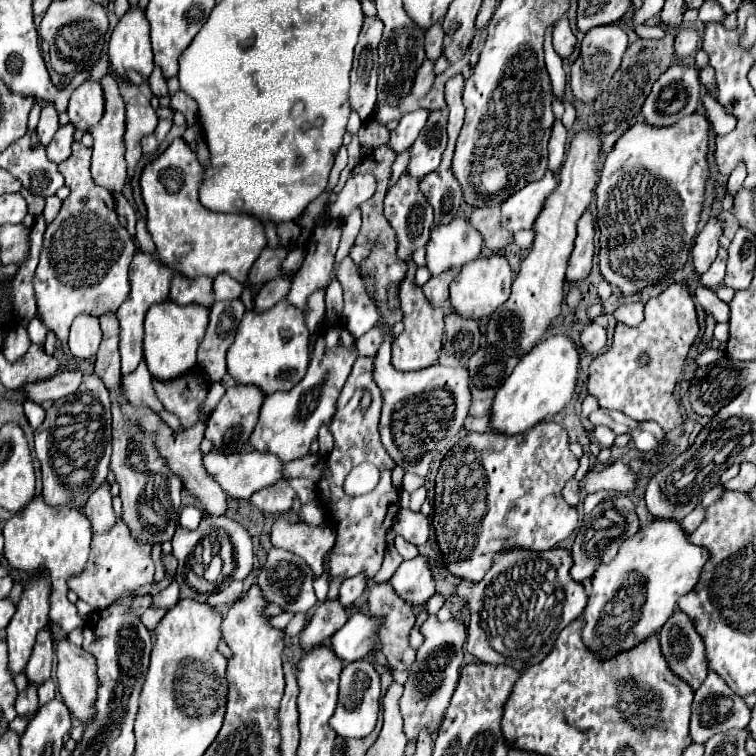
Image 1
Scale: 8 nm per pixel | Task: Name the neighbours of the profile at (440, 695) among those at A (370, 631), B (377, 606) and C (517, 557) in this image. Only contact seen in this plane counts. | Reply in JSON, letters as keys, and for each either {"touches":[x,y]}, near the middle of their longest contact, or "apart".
{"A":"apart","B":{"touches":[413,660]},"C":{"touches":[466,633]}}

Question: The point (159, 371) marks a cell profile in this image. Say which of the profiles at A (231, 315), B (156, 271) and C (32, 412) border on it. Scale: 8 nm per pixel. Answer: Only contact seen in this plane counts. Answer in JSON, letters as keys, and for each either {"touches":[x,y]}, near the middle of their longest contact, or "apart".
{"A":{"touches":[203,337]},"B":{"touches":[143,325]},"C":"apart"}

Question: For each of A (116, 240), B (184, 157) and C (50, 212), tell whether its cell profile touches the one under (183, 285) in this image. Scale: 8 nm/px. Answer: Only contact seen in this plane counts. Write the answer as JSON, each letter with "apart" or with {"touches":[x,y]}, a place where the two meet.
{"A":"apart","B":{"touches":[194,276]},"C":"apart"}

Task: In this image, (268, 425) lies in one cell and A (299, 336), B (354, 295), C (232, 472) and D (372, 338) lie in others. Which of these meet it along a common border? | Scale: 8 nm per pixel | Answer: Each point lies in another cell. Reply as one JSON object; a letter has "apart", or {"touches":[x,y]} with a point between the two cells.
{"A":{"touches":[296,384]},"B":{"touches":[348,330]},"C":{"touches":[268,452]},"D":{"touches":[356,348]}}

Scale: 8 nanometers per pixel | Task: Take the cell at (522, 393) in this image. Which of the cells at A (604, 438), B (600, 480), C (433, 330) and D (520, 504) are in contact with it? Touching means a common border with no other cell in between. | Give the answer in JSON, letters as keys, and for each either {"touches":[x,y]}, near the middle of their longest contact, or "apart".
{"A":"apart","B":"apart","C":"apart","D":{"touches":[521,432]}}

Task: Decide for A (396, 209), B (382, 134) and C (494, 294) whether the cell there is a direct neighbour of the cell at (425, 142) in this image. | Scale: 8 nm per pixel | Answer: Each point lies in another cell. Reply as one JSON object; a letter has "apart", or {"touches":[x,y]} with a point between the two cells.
{"A":{"touches":[412,177]},"B":"apart","C":"apart"}

